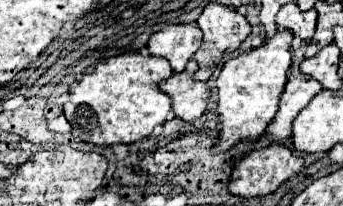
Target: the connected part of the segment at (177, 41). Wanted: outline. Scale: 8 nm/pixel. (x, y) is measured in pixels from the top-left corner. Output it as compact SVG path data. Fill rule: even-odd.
M176 23L152 33L148 41L150 55L166 57L174 71L184 71L190 57L200 49L202 31L196 23Z

